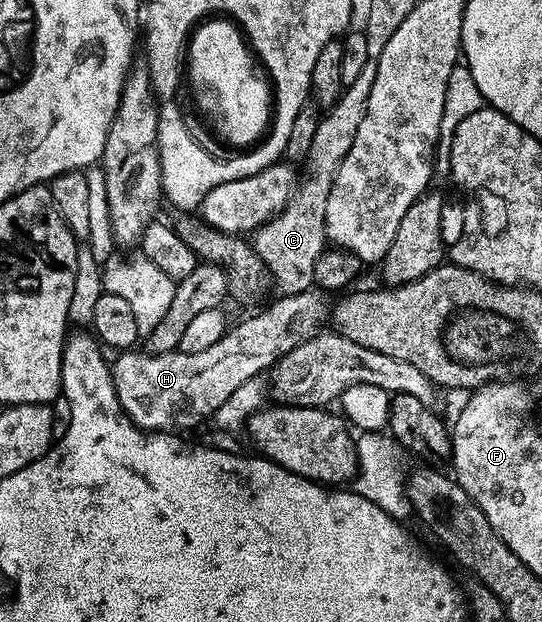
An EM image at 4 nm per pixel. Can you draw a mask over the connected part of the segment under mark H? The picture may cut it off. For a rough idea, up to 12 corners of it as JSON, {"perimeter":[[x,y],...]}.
{"perimeter":[[318,288],[276,297],[213,348],[120,353],[144,432],[187,432],[324,329]]}

